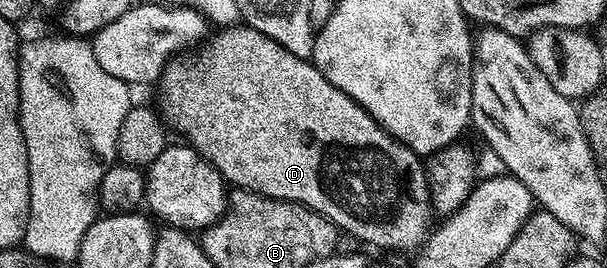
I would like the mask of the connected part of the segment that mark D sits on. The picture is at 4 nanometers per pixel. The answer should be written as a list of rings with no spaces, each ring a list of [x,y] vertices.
[[[239,22],[234,27],[224,27],[219,35],[203,53],[195,60],[195,65],[190,68],[187,64],[172,63],[161,78],[163,96],[167,99],[166,115],[175,119],[175,128],[184,132],[186,143],[201,153],[216,170],[223,175],[228,185],[244,192],[256,192],[258,196],[268,196],[274,200],[288,200],[294,204],[303,204],[312,208],[325,219],[332,220],[335,227],[348,236],[356,236],[364,245],[372,244],[375,248],[384,248],[387,252],[411,252],[423,248],[427,243],[429,233],[432,231],[431,216],[431,184],[427,181],[427,169],[424,161],[409,146],[405,146],[397,138],[393,138],[385,131],[372,116],[363,109],[345,90],[333,86],[321,70],[315,68],[310,59],[289,54],[285,46],[273,42],[261,30],[253,30],[246,24]]]

